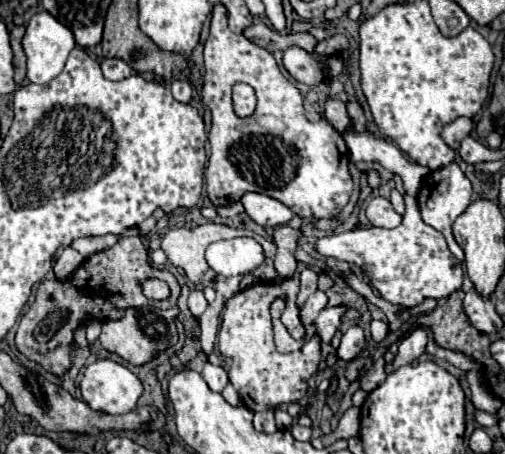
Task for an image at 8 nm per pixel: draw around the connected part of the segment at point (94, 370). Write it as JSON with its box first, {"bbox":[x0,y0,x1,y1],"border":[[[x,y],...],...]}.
{"bbox":[80,360,142,414],"border":[[[96,360],[84,370],[80,392],[96,412],[126,414],[136,408],[142,396],[142,382],[118,362]]]}

